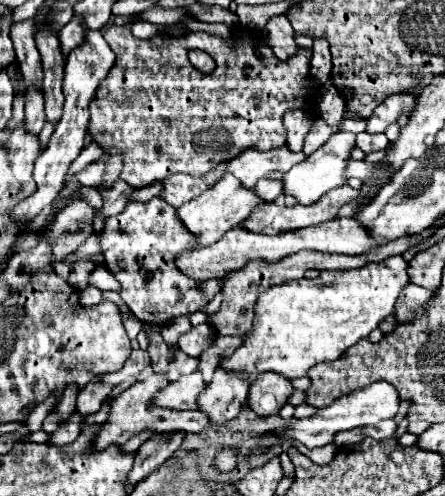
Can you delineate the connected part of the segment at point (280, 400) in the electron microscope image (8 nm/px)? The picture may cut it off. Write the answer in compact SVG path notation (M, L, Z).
M264 372L254 378L248 390L246 404L258 414L258 416L272 416L278 414L278 410L286 404L286 398L290 396L292 386L288 378L282 378L274 372Z

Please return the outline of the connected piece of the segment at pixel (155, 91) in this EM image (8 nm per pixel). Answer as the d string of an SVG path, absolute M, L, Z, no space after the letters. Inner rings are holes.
M110 26L106 28L104 38L118 60L90 102L88 134L104 152L122 154L124 168L120 178L132 188L144 188L162 182L174 172L204 176L208 170L212 170L212 164L228 162L240 156L244 150L272 150L274 146L284 146L286 130L282 118L286 110L304 108L308 102L314 102L320 88L310 78L312 48L298 48L292 58L282 62L274 56L260 30L250 30L244 26L232 28L230 40L210 32L194 32L180 38L156 34L150 40L138 40L132 36L130 26ZM188 48L200 48L208 52L216 60L218 76L204 76L192 68L186 60ZM256 50L264 56L262 60L256 58Z

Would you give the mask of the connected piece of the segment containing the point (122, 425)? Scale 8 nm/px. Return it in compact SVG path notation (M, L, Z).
M152 374L148 380L130 386L128 390L124 390L120 396L116 396L110 402L110 414L106 418L106 422L100 426L100 430L96 432L96 438L92 440L92 450L106 450L108 446L114 444L124 444L128 442L132 436L136 436L138 432L142 432L144 428L154 428L154 432L162 434L168 430L182 430L182 432L202 432L208 426L208 418L204 418L204 414L184 414L178 410L164 410L154 406L150 400L152 396L164 388L168 384L166 378L162 378L162 374Z

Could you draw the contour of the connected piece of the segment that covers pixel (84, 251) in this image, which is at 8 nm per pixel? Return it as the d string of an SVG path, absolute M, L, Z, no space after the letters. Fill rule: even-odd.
M90 236L72 258L90 258L94 252L98 252L100 250L100 240L98 238L100 236Z

